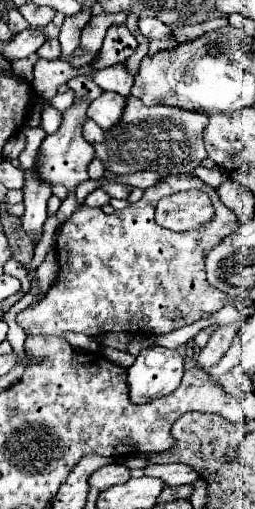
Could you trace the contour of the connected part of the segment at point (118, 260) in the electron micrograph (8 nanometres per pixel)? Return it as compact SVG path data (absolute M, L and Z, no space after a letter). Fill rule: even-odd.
M165 176L155 186L143 192L143 198L135 204L129 204L123 210L115 210L111 216L103 214L101 208L81 206L67 222L57 230L57 258L59 258L59 276L49 292L31 308L17 314L17 324L27 334L53 334L61 336L63 332L75 332L85 336L101 336L107 332L131 332L131 334L169 334L177 328L189 326L207 314L217 312L219 308L233 304L233 298L217 288L209 286L205 278L205 258L213 246L217 246L225 236L239 228L237 216L219 200L217 192L201 182L197 176ZM197 188L209 194L215 216L211 222L203 224L191 232L171 232L157 226L153 218L155 204L159 198L173 194L175 190Z

